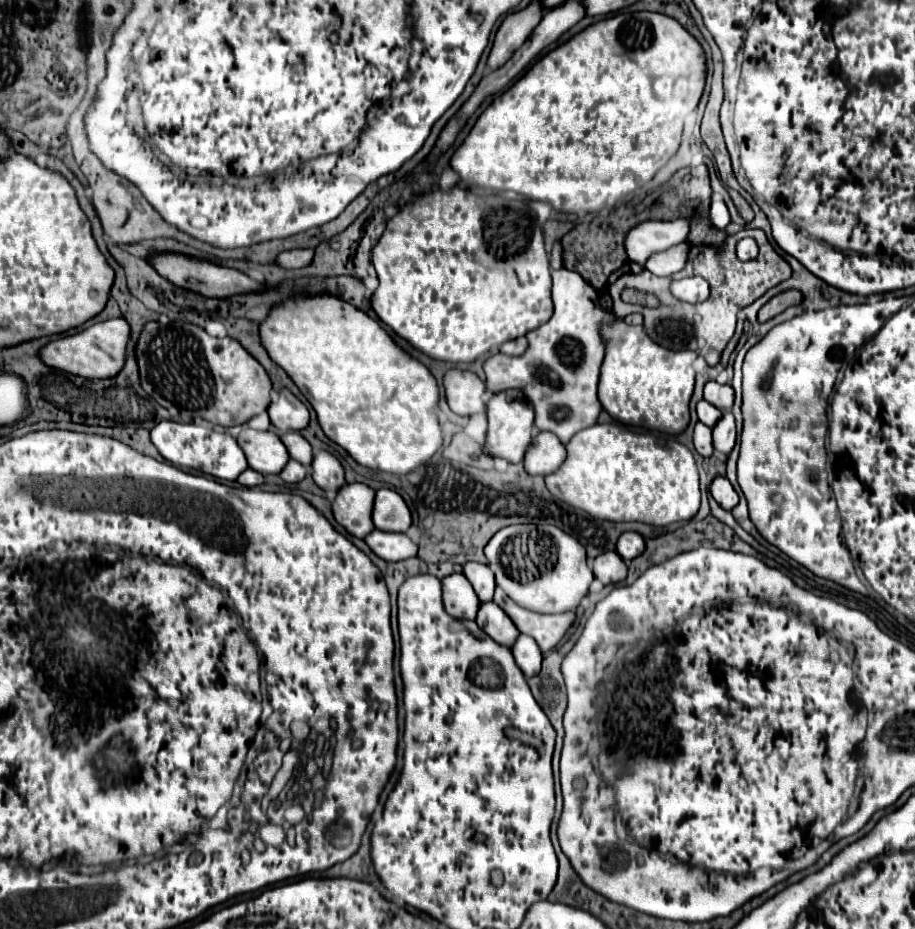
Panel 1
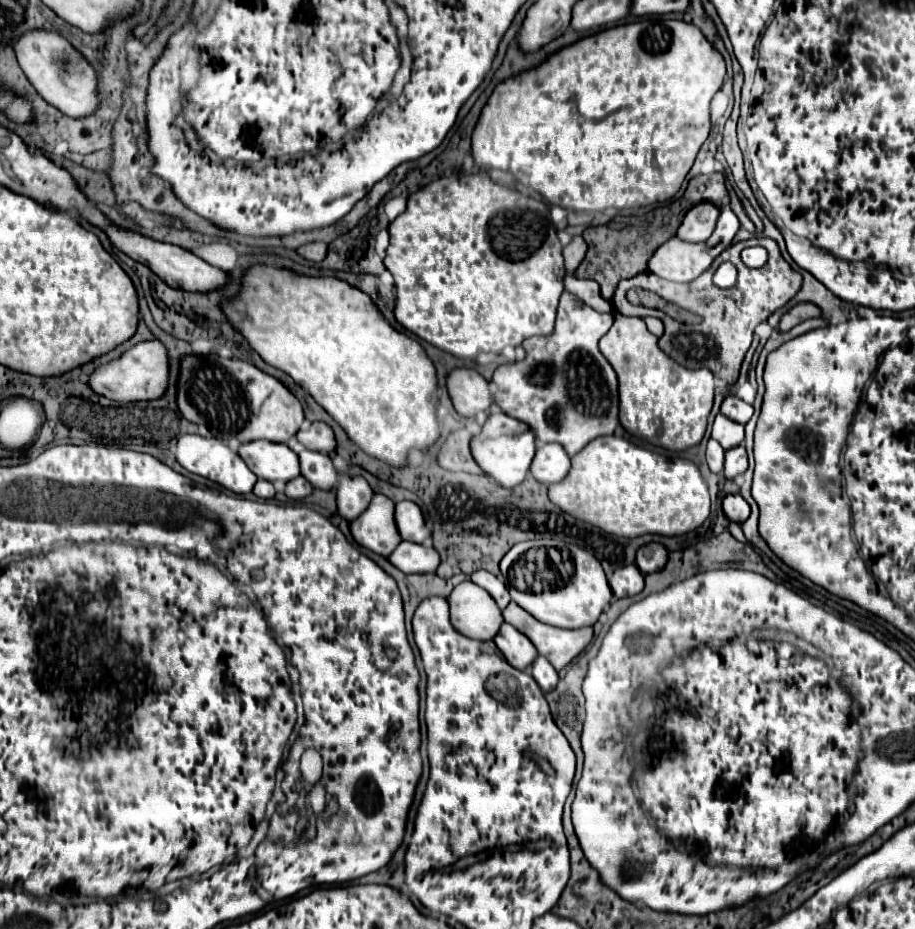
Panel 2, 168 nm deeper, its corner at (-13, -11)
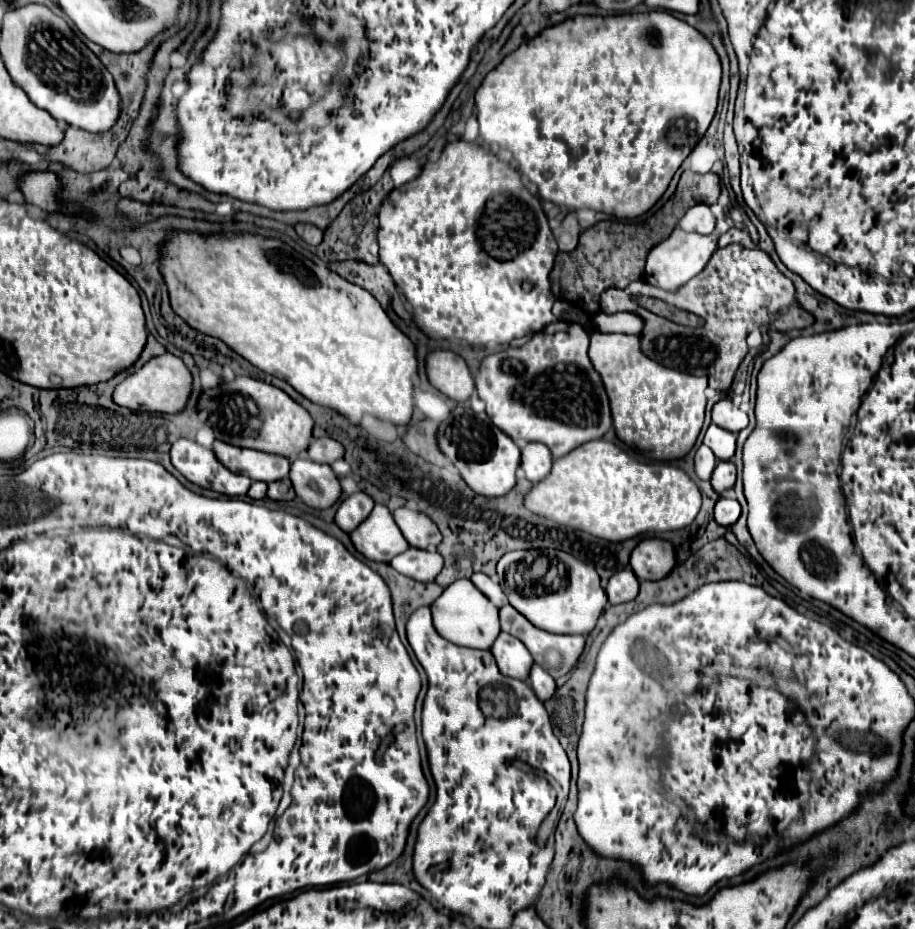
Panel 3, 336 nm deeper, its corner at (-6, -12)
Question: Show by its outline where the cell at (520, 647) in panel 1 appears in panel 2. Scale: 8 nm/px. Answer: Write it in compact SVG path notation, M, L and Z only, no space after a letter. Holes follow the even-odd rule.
M539 655L533 665L531 665L531 675L533 679L539 683L541 691L547 693L547 691L553 691L559 677L557 677L557 671L551 667L551 663L547 659L543 659L543 655Z

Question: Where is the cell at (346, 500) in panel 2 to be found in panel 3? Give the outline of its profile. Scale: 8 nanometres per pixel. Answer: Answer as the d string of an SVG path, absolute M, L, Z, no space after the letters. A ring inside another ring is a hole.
M354 492L340 504L340 508L336 512L336 524L344 532L352 532L366 520L366 516L372 512L372 508L374 508L374 500L368 494Z

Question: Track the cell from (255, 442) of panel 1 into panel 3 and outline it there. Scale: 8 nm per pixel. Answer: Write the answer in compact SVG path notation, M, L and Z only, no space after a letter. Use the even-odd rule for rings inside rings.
M216 440L212 450L216 456L220 456L220 462L232 470L232 472L244 472L252 480L262 480L262 482L274 482L280 478L288 476L290 462L284 460L282 456L250 450L250 448L238 448L226 442Z

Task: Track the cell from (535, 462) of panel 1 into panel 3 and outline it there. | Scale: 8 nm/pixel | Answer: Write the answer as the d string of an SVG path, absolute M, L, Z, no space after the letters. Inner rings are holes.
M532 442L526 444L522 448L522 470L526 472L526 478L530 482L540 482L548 476L548 472L552 470L552 454L548 450L548 446L540 444L540 442Z

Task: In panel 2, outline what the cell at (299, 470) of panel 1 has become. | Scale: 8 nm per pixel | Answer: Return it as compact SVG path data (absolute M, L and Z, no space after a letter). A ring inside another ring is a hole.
M301 475L295 477L295 479L291 479L287 483L287 487L285 487L285 495L291 497L291 499L303 499L303 497L311 495L311 491L313 491L311 483L307 483L307 479L303 479Z

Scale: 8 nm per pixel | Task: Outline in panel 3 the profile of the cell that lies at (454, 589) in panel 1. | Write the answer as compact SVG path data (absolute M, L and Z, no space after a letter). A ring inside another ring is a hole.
M462 578L450 584L442 596L430 606L432 620L436 632L446 638L448 642L454 642L456 646L476 648L476 650L490 650L494 644L494 638L500 634L500 620L498 620L498 608L494 604L488 604L480 592L476 592L476 586Z

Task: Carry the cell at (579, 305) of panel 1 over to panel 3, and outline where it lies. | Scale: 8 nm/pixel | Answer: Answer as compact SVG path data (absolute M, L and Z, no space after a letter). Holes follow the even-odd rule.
M556 320L524 346L510 346L482 360L474 378L476 392L486 404L488 418L520 448L528 442L542 442L554 458L560 458L584 442L602 438L612 426L608 396L588 358L588 342L586 326Z

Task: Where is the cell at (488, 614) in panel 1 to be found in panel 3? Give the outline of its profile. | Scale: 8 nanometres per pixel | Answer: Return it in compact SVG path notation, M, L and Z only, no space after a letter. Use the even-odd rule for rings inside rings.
M500 632L492 646L492 654L496 658L496 664L504 676L526 680L530 676L530 668L534 664L530 652L520 644L520 640L508 636L506 632Z

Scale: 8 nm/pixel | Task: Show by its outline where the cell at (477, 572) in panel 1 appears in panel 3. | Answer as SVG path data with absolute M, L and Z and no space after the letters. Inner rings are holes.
M478 572L478 574L474 574L470 580L474 582L474 586L476 586L476 588L478 588L494 606L502 608L504 604L508 604L508 598L506 598L506 594L502 592L500 584L496 584L494 580L490 580L490 576Z

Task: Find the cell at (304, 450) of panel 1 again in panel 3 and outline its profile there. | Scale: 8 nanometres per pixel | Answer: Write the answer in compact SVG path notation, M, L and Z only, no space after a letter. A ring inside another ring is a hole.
M298 458L290 468L290 482L296 496L310 508L326 510L338 502L342 488L328 464L318 464L308 458Z

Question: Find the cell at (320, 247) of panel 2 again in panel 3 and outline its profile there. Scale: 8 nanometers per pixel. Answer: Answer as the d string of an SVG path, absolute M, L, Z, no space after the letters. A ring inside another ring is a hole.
M296 224L296 232L302 240L306 240L312 246L318 246L322 242L322 230L314 224Z

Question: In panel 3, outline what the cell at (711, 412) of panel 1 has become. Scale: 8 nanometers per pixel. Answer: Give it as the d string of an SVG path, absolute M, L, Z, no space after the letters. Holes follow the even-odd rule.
M710 424L710 428L706 430L706 436L704 436L704 444L714 452L714 456L718 460L730 460L734 456L734 448L736 448L736 434L722 430L716 424Z

